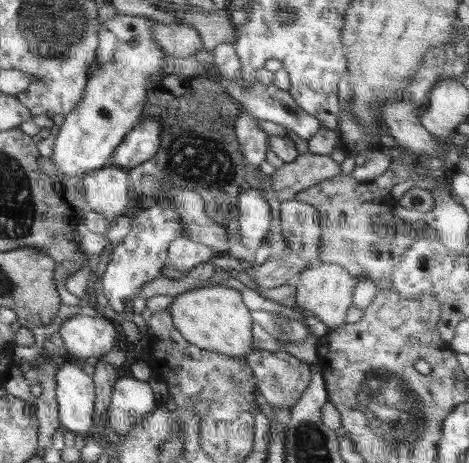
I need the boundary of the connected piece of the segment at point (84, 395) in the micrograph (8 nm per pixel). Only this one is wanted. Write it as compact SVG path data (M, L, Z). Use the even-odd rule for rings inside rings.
M66 362L55 376L59 420L68 431L89 437L95 412L95 384L92 376Z

